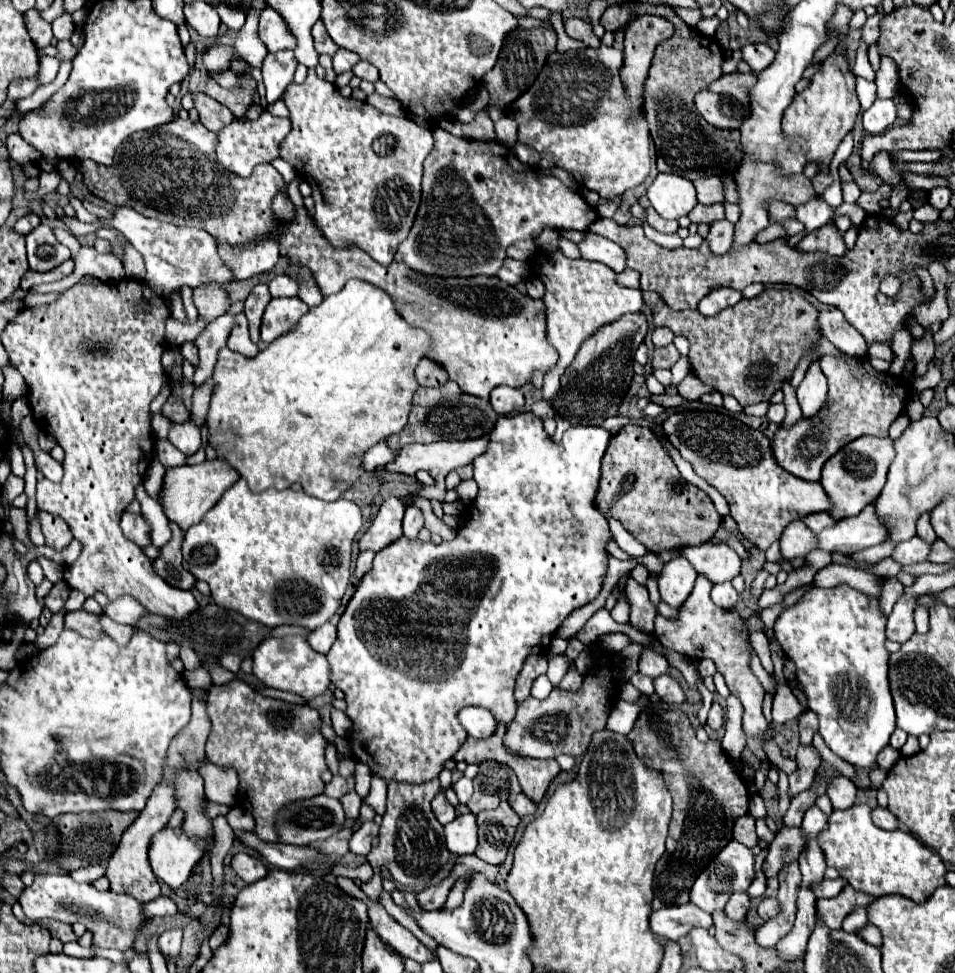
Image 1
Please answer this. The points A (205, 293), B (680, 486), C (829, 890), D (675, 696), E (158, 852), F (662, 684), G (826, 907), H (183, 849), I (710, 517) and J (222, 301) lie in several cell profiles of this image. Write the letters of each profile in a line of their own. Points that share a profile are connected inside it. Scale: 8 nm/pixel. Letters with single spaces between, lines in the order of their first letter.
A J
B I
C
D F
E H
G

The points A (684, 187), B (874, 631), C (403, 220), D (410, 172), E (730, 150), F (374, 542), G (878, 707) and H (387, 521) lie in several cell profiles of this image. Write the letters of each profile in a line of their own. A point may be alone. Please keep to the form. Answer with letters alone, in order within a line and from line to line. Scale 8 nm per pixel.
A
B G
C D
E
F H

